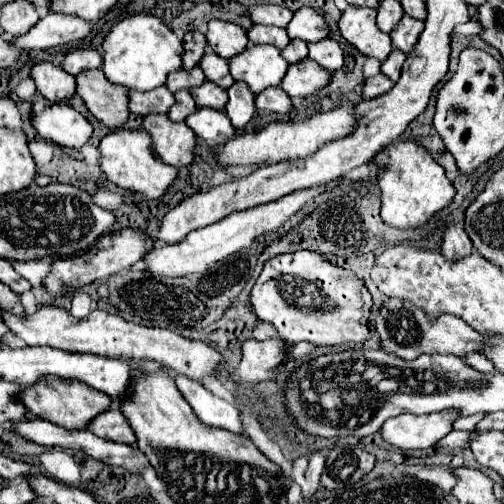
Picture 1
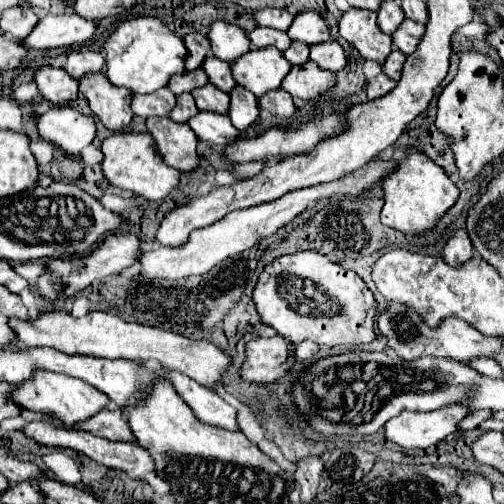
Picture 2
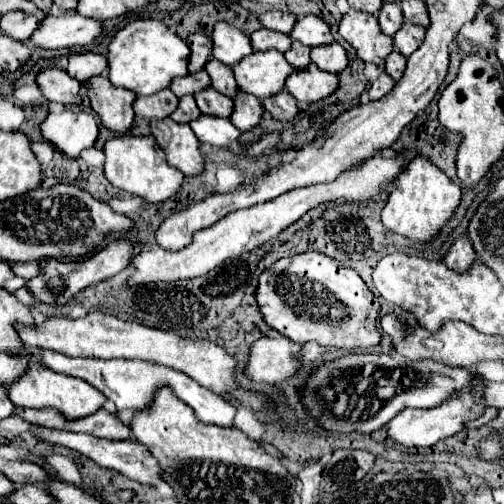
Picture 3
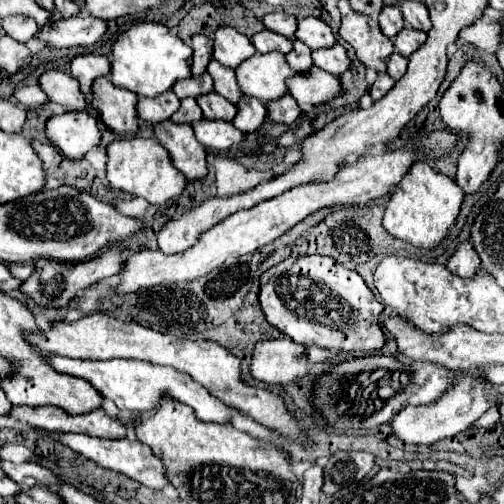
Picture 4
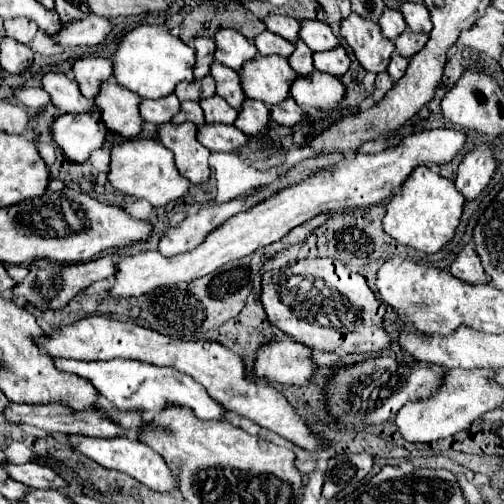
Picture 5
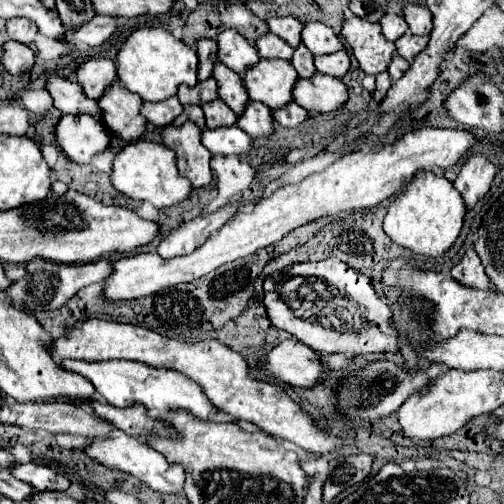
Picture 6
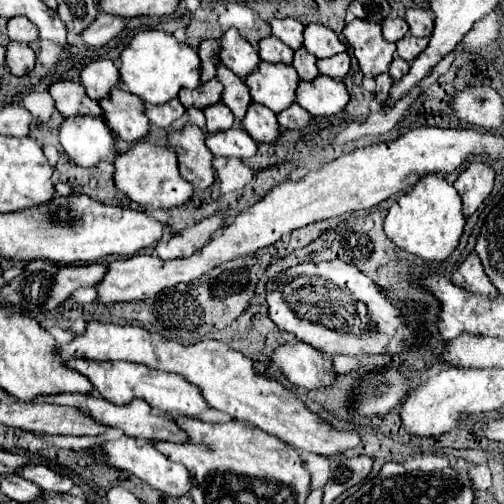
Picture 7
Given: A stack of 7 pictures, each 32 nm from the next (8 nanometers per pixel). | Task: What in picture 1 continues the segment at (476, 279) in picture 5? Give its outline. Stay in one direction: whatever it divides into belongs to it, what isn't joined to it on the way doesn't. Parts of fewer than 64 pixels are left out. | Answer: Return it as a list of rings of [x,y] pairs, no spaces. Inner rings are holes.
[[[450,224],[448,230],[444,232],[444,242],[442,242],[442,254],[448,256],[450,262],[454,262],[456,258],[462,260],[466,256],[470,256],[474,250],[468,234],[464,232],[462,226],[456,226],[456,224]]]

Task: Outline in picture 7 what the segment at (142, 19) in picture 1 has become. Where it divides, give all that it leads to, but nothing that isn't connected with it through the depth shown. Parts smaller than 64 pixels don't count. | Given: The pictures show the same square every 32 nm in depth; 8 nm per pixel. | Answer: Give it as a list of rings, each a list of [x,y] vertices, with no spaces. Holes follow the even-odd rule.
[[[142,30],[124,48],[120,56],[120,74],[124,88],[140,96],[150,104],[166,104],[178,96],[182,88],[198,88],[200,82],[200,58],[188,44],[178,42],[174,36],[162,30]]]

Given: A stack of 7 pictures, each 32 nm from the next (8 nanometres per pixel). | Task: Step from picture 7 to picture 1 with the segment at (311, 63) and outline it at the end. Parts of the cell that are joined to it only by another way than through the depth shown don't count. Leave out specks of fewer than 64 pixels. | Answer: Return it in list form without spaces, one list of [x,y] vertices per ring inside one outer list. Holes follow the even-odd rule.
[[[292,40],[292,42],[288,44],[288,48],[282,50],[282,56],[284,56],[290,64],[302,62],[302,60],[308,56],[308,46],[306,46],[302,40]]]

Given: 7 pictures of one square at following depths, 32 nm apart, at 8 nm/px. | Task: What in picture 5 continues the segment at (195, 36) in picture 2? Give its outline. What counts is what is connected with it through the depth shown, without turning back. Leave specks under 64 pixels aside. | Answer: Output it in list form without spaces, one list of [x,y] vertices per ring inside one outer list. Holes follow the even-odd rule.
[[[196,38],[194,40],[196,48],[196,78],[204,78],[210,74],[210,66],[214,62],[214,52],[216,52],[216,42],[212,38]]]

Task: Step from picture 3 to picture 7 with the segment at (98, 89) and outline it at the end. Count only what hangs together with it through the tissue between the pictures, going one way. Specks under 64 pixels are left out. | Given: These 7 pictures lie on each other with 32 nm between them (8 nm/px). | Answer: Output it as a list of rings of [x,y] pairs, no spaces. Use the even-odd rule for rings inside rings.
[[[116,88],[108,100],[100,100],[104,110],[104,120],[110,130],[122,140],[134,144],[148,134],[148,118],[144,112],[144,102],[126,90]]]

